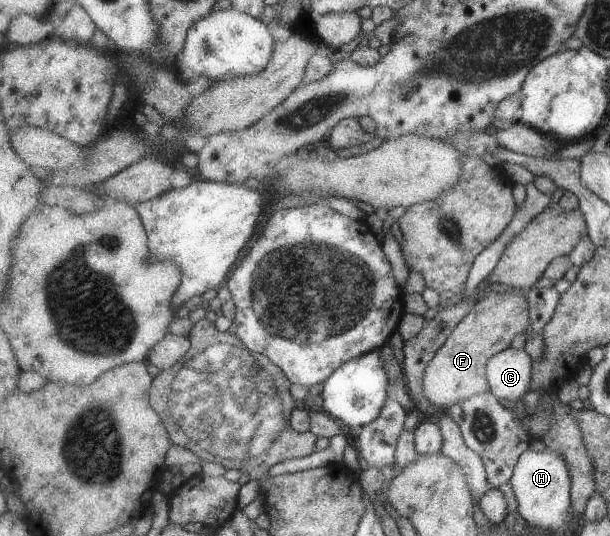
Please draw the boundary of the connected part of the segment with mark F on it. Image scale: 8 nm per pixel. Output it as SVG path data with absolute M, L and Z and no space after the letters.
M509 291L502 292L502 294L494 293L492 296L484 298L482 302L478 302L478 306L474 306L470 310L470 314L458 324L458 328L452 332L452 336L438 350L426 369L423 389L430 402L446 412L454 404L458 404L462 400L470 400L476 394L484 394L484 392L490 394L491 388L487 377L487 365L496 354L512 346L512 340L518 334L526 333L531 325L529 308L529 297L524 296L524 291L516 292L516 295L514 295L514 292Z

